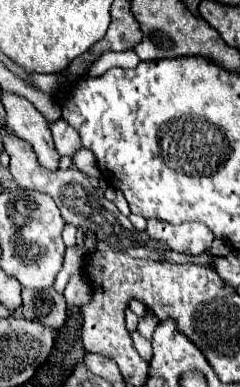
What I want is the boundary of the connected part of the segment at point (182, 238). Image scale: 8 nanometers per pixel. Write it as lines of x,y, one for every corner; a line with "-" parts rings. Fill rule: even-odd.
149,218
147,232
151,238
165,242
171,250
181,254
203,254
211,248
213,234
207,226
199,222
185,222
185,224
169,224
165,220

